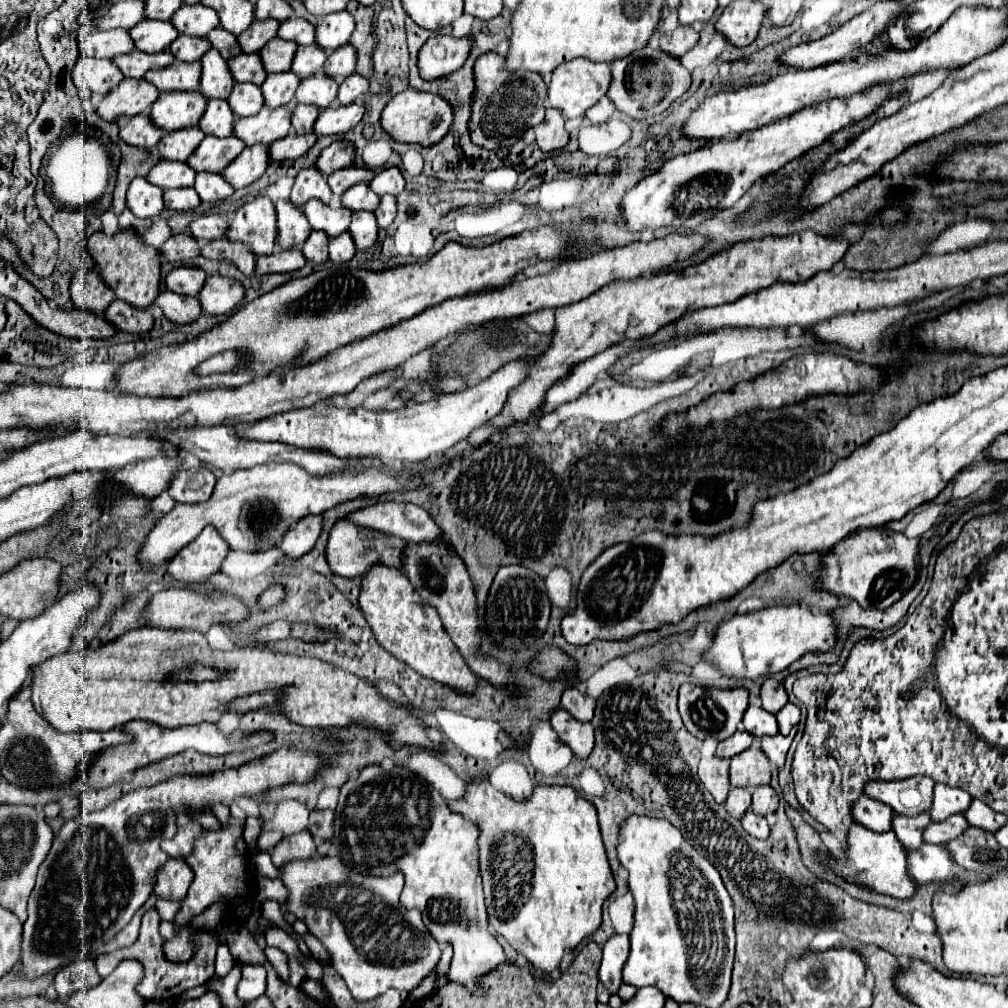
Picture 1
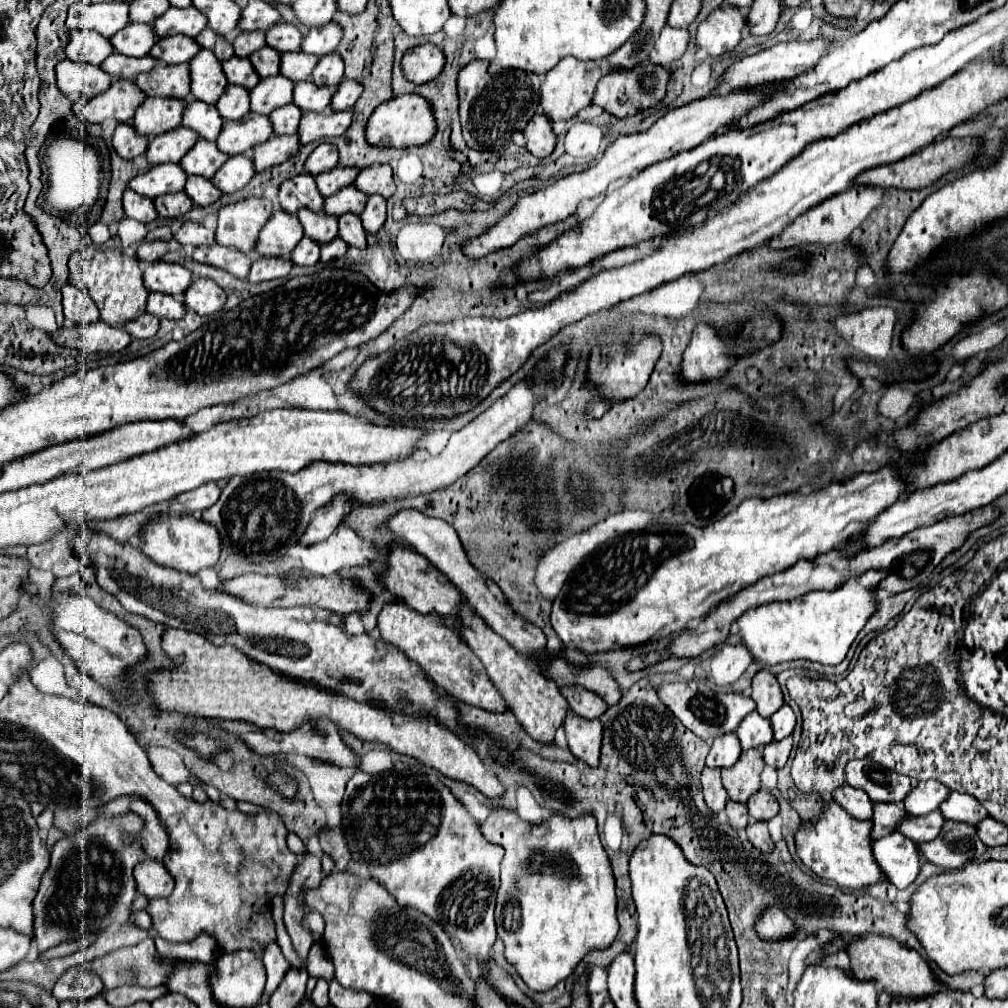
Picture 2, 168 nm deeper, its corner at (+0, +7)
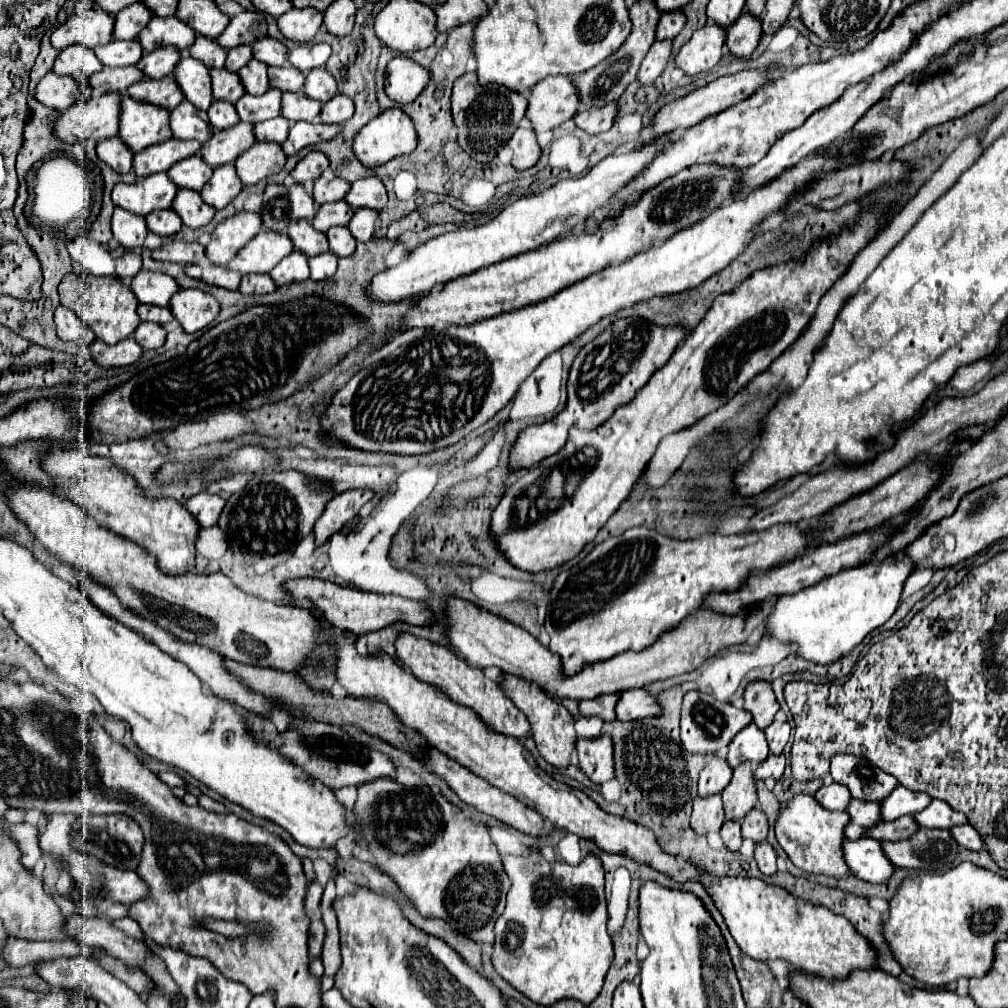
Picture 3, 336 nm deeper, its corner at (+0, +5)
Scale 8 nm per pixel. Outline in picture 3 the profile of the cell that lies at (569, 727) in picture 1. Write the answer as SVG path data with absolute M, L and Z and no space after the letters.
M599 735L593 739L577 739L575 745L579 767L593 783L605 783L613 779L613 745L609 735Z

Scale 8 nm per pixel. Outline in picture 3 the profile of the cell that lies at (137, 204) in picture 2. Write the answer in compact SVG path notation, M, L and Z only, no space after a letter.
M115 207L113 213L113 237L119 241L119 245L127 249L143 247L147 235L147 223L143 215L125 211L121 207Z

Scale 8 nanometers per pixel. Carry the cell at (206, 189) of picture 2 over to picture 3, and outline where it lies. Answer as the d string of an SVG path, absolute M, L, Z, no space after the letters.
M179 189L173 201L173 209L179 213L181 221L191 229L199 229L207 225L215 215L215 207L207 205L201 199L201 193L193 189Z

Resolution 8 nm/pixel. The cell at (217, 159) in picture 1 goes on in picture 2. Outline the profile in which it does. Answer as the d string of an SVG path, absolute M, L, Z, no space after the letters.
M199 139L197 145L181 159L181 169L187 175L201 175L205 179L211 179L223 165L223 161L227 161L227 155L219 153L215 143Z

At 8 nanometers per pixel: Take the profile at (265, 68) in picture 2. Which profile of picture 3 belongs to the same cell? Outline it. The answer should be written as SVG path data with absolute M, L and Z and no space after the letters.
M251 59L243 71L239 69L239 77L243 73L243 87L247 93L251 95L261 95L263 91L269 89L269 77L267 77L267 65L257 61L257 59Z

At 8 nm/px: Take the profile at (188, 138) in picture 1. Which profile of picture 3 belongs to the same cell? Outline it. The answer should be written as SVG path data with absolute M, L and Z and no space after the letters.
M169 139L157 145L151 145L139 153L135 153L133 159L133 169L137 177L145 177L151 173L159 173L159 171L167 171L171 165L175 165L177 161L193 155L199 151L199 143L197 141L183 141L183 139Z

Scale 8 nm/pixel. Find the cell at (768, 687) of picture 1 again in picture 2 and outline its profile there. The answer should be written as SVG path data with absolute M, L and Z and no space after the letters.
M759 671L753 677L753 701L757 703L757 713L761 717L771 717L783 705L783 693L773 673Z

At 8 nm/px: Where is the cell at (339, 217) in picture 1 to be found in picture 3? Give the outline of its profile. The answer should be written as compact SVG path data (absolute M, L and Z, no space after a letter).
M297 219L291 223L287 235L291 237L293 245L297 251L305 253L307 257L313 257L313 255L319 255L323 251L329 251L329 241L327 241L327 235L317 231L311 221L305 221L305 219Z

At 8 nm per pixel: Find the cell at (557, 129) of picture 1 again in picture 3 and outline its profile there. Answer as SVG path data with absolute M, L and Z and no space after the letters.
M517 129L513 133L513 137L509 139L509 147L513 149L513 167L517 169L527 169L527 167L533 167L541 155L543 155L543 149L539 147L537 143L537 135L533 129Z

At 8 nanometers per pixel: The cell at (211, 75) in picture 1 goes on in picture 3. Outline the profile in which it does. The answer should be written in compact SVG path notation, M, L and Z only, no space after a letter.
M185 55L175 67L175 79L185 93L185 99L191 101L195 107L207 111L213 103L213 87L211 75L205 63Z

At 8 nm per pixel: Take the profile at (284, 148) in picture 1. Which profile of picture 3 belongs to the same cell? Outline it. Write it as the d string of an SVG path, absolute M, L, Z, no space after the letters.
M255 143L249 151L237 157L235 167L243 185L255 185L269 175L279 173L285 167L285 161L287 155L279 143Z

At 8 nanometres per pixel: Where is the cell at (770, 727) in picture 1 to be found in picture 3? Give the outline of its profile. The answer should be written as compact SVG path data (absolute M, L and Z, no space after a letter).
M749 723L745 729L741 729L735 735L733 743L729 743L727 761L731 767L737 767L743 761L761 763L767 759L767 755L769 755L769 747L765 733L755 723Z

